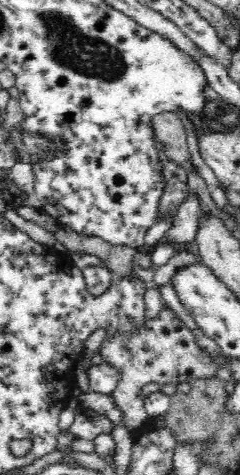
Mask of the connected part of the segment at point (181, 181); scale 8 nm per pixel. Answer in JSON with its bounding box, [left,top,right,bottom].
[149,120,193,222]

